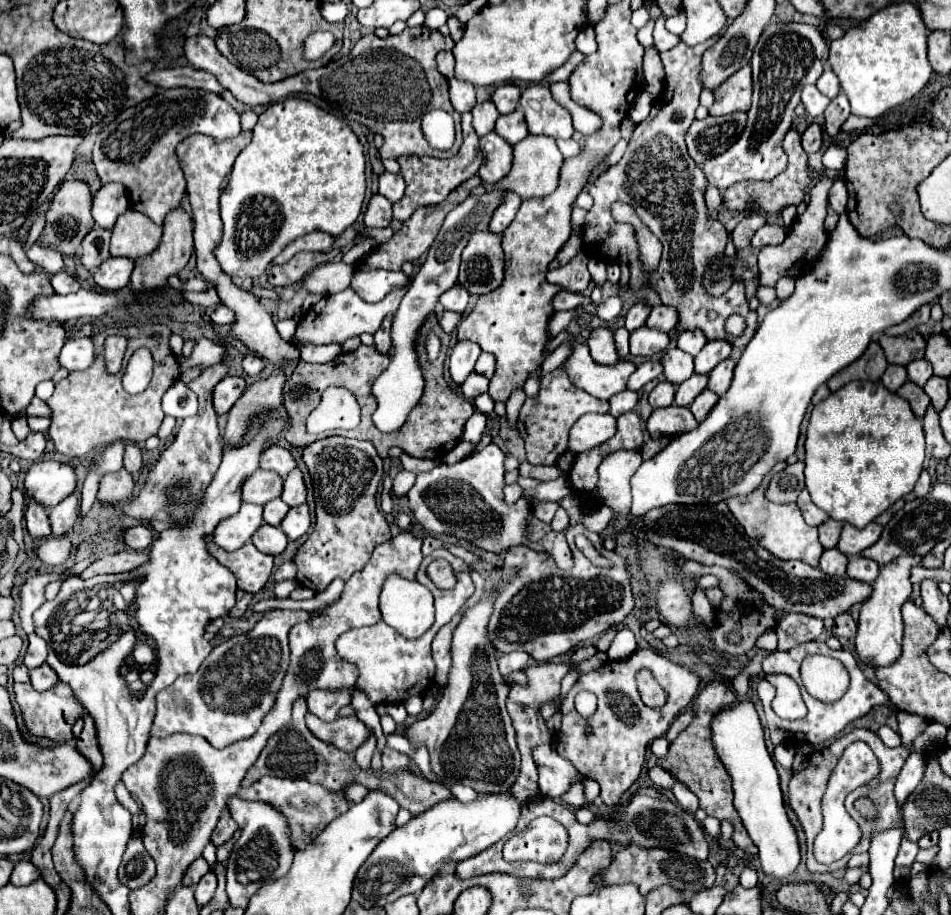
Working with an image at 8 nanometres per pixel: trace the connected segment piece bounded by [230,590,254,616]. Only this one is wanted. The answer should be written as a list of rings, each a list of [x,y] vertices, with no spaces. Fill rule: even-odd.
[[[238,590],[236,592],[236,606],[232,608],[232,612],[230,612],[230,616],[244,616],[244,612],[248,610],[248,606],[252,604],[252,594],[248,594],[248,592],[244,592],[244,590]]]

